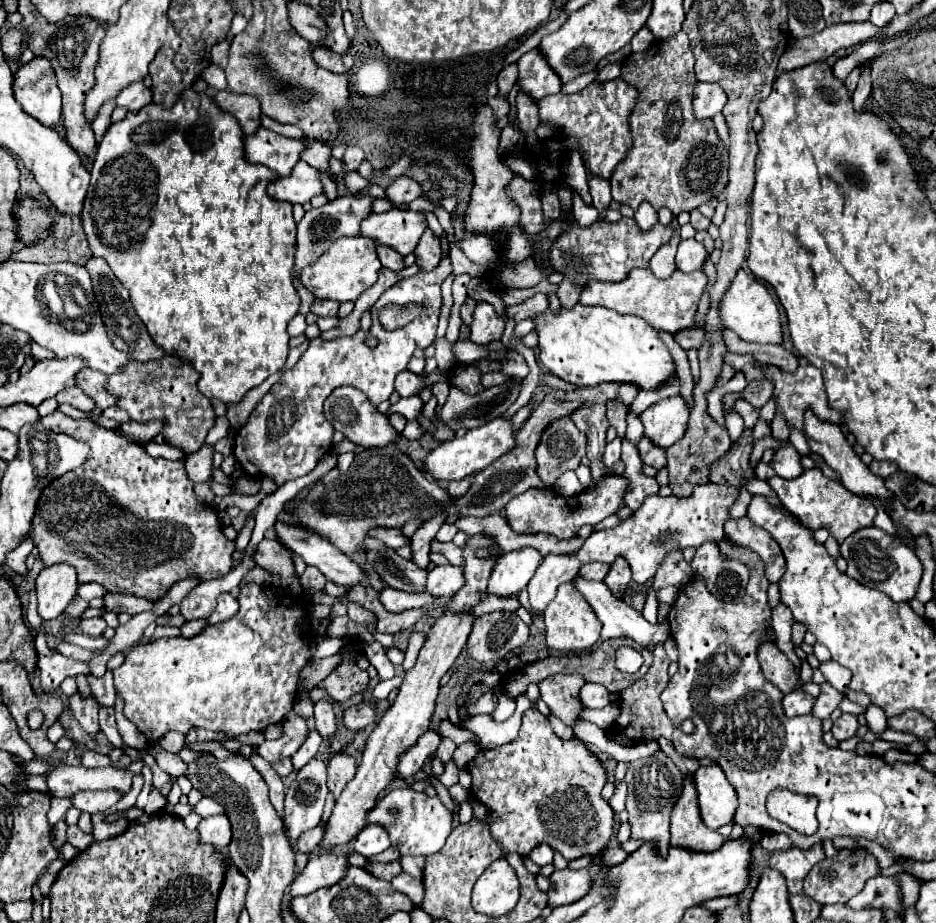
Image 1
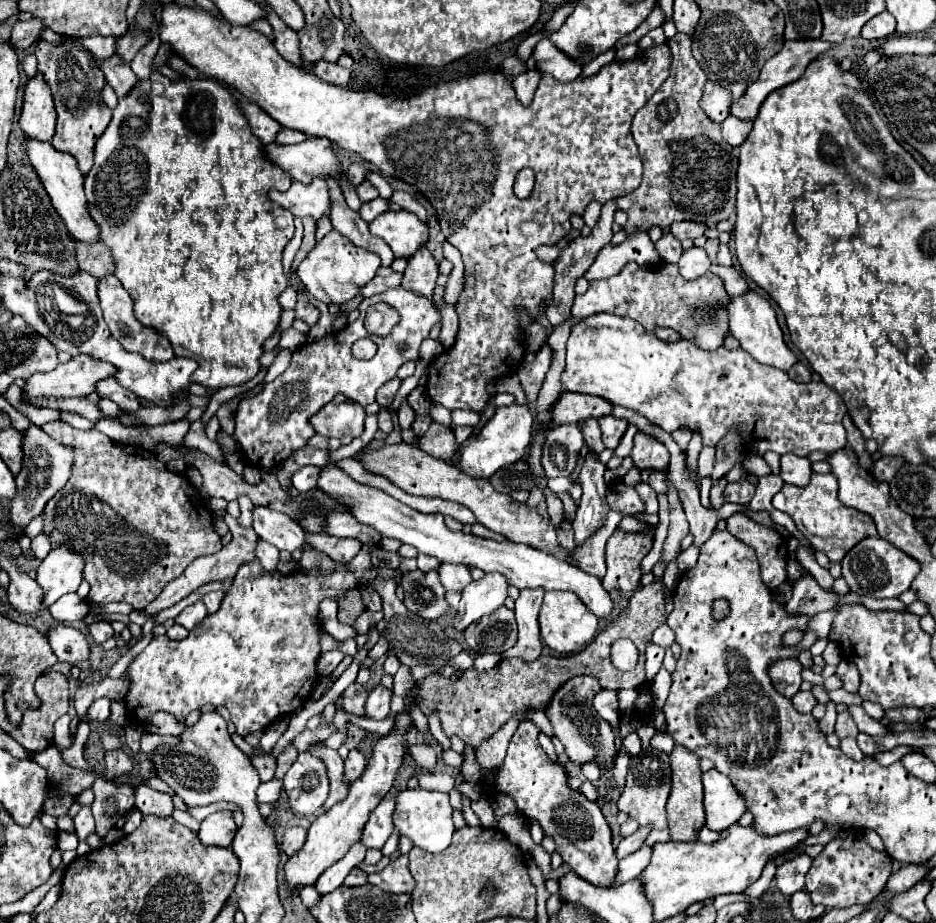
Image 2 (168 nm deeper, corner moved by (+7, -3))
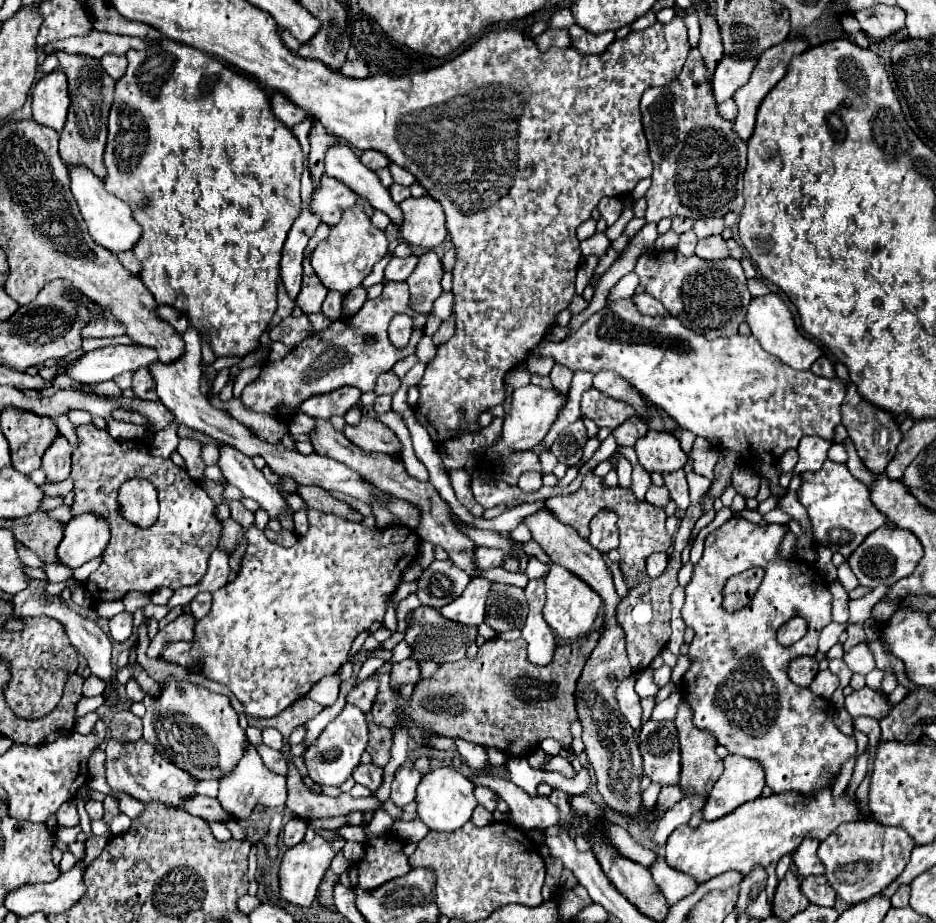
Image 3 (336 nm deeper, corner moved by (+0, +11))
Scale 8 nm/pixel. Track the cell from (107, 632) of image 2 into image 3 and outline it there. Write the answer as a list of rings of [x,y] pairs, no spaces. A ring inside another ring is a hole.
[[[120,613],[110,619],[110,635],[114,641],[126,641],[132,635],[132,613]]]

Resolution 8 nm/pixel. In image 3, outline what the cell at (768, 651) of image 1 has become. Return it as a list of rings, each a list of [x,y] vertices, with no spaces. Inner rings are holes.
[[[796,657],[788,665],[788,677],[800,687],[808,687],[818,673],[818,661],[814,657]]]

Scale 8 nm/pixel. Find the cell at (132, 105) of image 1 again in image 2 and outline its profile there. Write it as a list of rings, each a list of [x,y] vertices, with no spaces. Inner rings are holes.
[[[113,55],[113,57],[105,59],[105,61],[97,59],[95,63],[97,63],[97,67],[105,73],[107,83],[115,89],[117,97],[127,95],[127,93],[133,89],[133,83],[137,81],[137,77],[135,77],[135,73],[131,71],[129,63],[125,63],[119,55]]]

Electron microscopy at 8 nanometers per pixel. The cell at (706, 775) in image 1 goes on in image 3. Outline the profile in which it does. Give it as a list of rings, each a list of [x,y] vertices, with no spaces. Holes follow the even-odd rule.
[[[728,755],[724,759],[724,771],[716,781],[704,805],[704,819],[714,821],[732,813],[738,805],[758,799],[766,781],[758,761]]]

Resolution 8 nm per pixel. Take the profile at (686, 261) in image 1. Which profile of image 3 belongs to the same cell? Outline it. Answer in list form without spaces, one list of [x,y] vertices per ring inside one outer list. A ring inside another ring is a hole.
[[[710,235],[710,237],[704,237],[698,241],[696,255],[704,257],[706,261],[724,259],[724,257],[728,257],[728,247],[726,247],[722,235]]]

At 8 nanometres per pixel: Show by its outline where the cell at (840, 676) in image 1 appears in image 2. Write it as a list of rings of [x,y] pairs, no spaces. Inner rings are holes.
[[[843,659],[841,663],[839,663],[839,667],[837,667],[837,675],[843,679],[843,689],[845,691],[849,691],[849,693],[857,693],[857,689],[859,689],[859,685],[861,685],[861,675],[859,675],[859,669],[853,665],[853,663],[849,663],[847,659]]]

